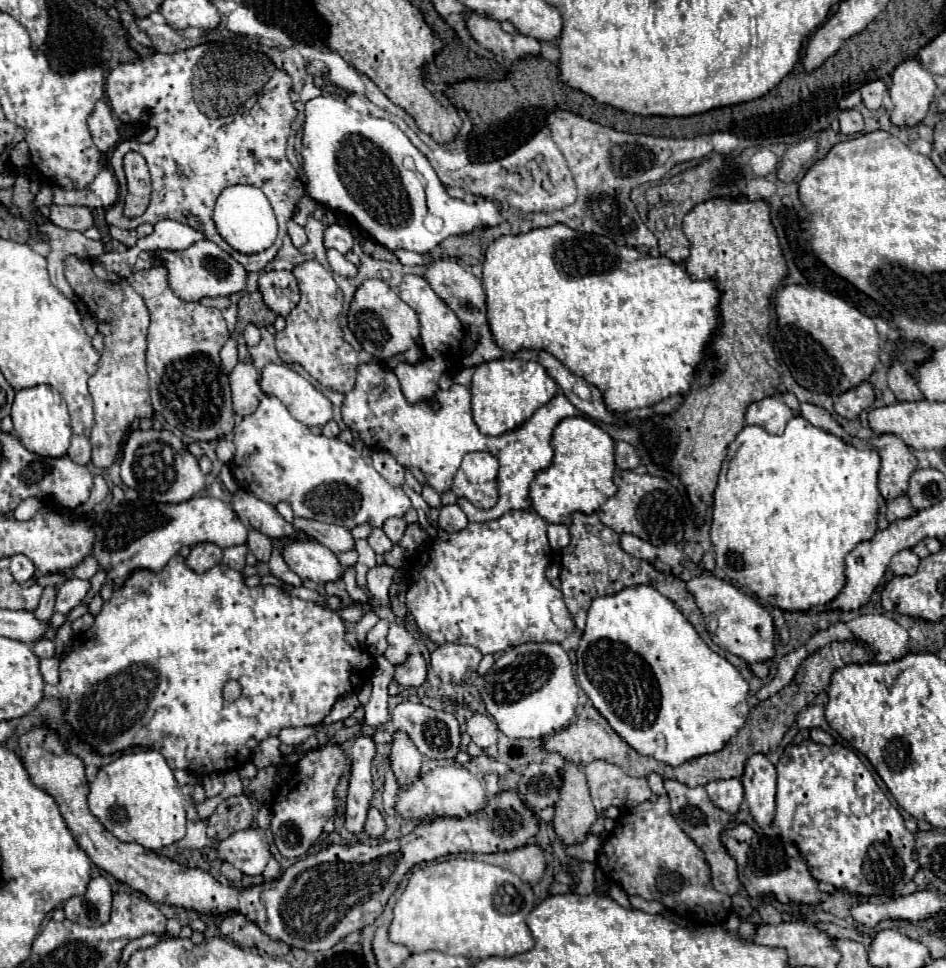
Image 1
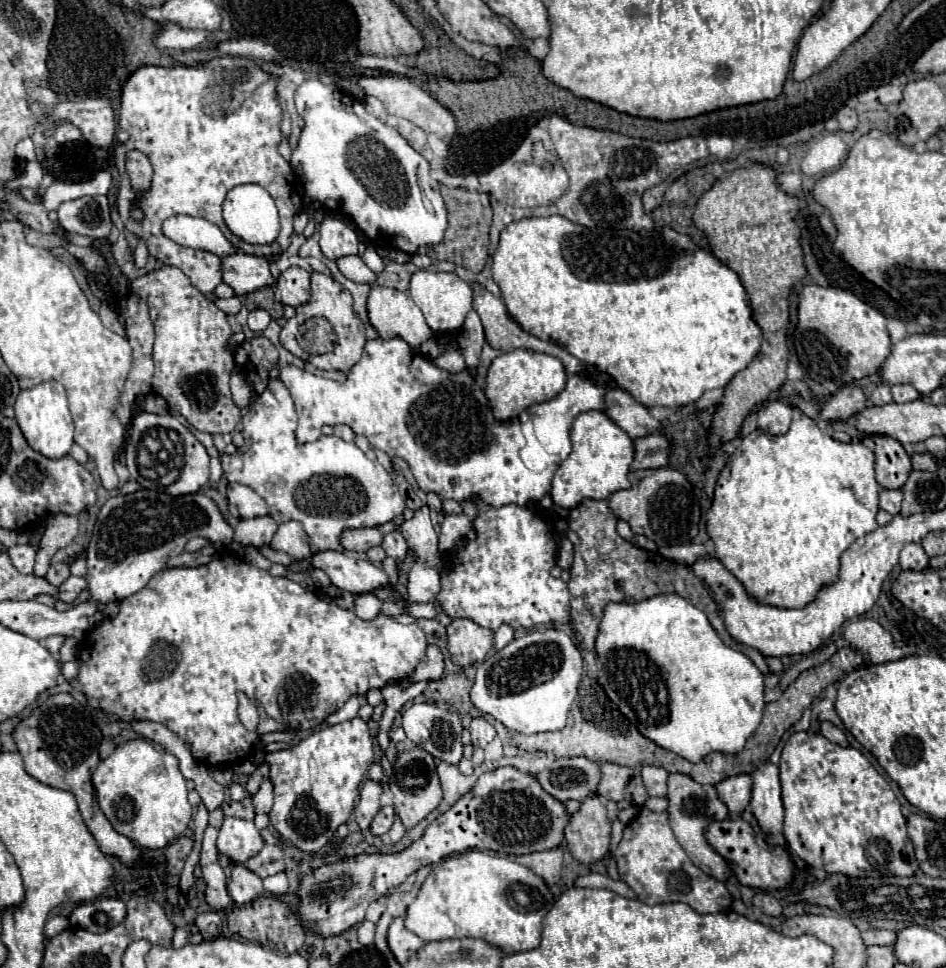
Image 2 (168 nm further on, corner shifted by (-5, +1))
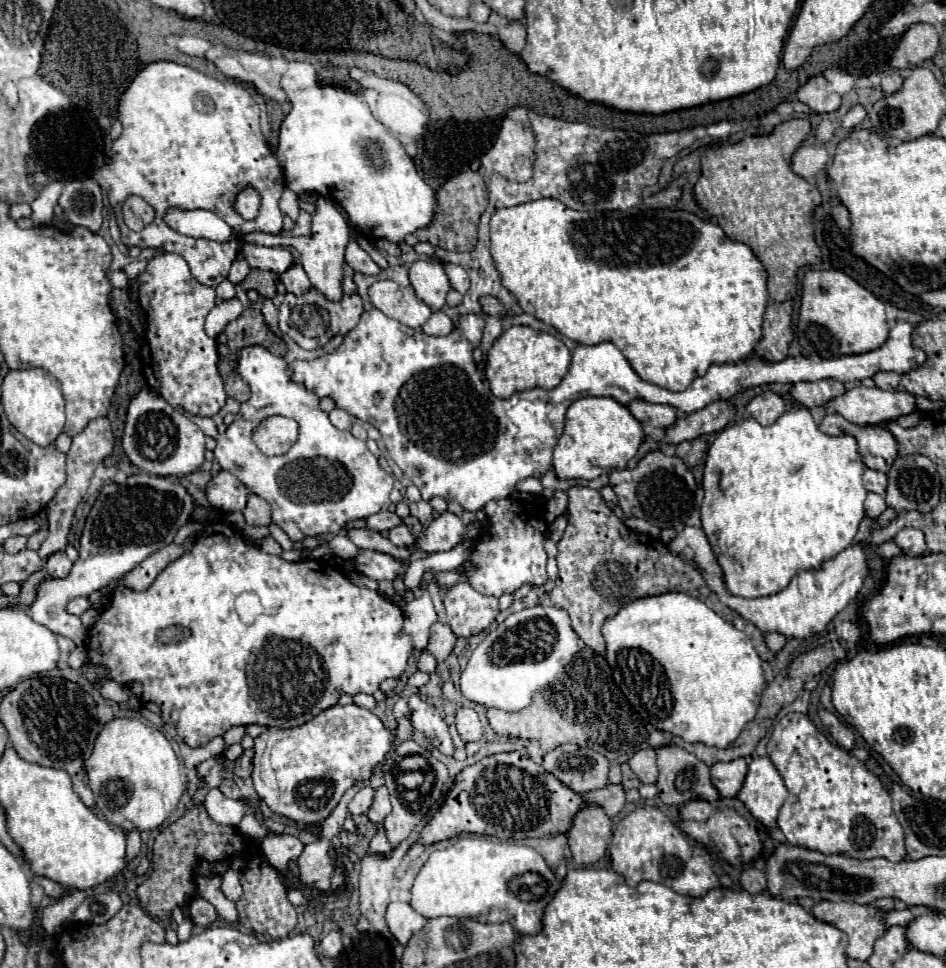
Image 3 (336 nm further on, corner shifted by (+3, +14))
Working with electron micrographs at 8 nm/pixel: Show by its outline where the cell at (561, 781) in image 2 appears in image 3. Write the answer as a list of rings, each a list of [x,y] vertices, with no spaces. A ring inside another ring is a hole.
[[[573,744],[557,746],[543,756],[541,766],[579,794],[607,786],[609,760],[591,748]]]

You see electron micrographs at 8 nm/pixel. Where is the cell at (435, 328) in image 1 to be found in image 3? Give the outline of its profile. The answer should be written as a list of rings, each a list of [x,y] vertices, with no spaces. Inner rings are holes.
[[[427,258],[413,262],[409,268],[409,280],[415,290],[415,296],[433,312],[439,312],[445,306],[451,282],[439,260]]]

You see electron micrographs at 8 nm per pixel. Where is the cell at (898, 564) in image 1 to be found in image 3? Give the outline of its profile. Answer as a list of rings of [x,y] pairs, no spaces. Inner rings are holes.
[[[903,528],[897,532],[897,536],[893,538],[893,542],[903,548],[903,552],[907,552],[909,556],[919,556],[925,554],[927,546],[925,546],[925,538],[919,530],[915,528]]]

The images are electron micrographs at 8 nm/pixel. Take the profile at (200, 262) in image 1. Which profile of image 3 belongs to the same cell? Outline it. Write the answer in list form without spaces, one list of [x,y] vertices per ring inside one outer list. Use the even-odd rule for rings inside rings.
[[[241,244],[239,258],[243,258],[251,268],[261,268],[269,272],[285,272],[293,264],[293,256],[285,248],[265,248],[257,244]]]

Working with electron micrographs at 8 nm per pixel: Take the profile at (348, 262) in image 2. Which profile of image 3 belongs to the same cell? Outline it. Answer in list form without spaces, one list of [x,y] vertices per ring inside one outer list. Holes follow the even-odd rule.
[[[349,242],[347,244],[347,250],[345,250],[345,264],[349,264],[355,272],[361,272],[361,274],[379,274],[381,268],[369,258],[369,254],[365,250],[361,250],[361,246],[357,242]]]

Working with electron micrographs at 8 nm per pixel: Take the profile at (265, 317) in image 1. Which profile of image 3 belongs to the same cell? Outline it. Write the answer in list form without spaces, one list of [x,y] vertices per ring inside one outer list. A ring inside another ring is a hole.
[[[251,270],[247,278],[241,282],[241,288],[247,290],[257,290],[259,296],[263,298],[273,298],[275,296],[275,274],[265,272],[265,270]]]

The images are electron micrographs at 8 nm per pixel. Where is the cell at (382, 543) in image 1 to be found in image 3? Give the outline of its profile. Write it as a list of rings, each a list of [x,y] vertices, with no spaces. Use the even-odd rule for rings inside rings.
[[[405,524],[391,528],[389,530],[389,540],[395,546],[411,546],[413,544],[413,536],[411,536],[411,532],[409,532],[409,528]]]

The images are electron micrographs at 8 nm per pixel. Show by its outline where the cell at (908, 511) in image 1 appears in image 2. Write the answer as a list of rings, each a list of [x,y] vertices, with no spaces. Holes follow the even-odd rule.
[[[881,489],[879,491],[879,507],[889,511],[891,515],[897,515],[901,509],[903,493],[899,489]]]

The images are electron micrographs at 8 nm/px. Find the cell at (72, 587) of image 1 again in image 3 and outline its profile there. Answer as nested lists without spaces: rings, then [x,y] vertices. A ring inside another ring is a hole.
[[[57,552],[57,554],[49,556],[45,570],[51,578],[67,578],[67,574],[71,572],[71,566],[73,566],[73,562],[65,556],[65,552]]]

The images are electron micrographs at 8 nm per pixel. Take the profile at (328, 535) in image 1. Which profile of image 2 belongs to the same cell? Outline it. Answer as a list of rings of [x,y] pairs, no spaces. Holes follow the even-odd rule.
[[[349,529],[343,533],[341,543],[349,551],[367,551],[383,543],[383,533],[379,529]]]

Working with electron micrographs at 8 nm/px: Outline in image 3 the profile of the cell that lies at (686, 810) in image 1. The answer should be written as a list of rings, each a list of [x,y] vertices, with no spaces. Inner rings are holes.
[[[667,746],[667,748],[659,748],[657,750],[657,766],[659,766],[659,780],[657,780],[657,788],[659,788],[659,798],[665,806],[671,808],[681,808],[683,804],[687,804],[689,800],[707,800],[711,804],[715,804],[719,800],[719,792],[717,788],[711,784],[711,776],[709,776],[709,766],[705,766],[701,760],[697,760],[693,754],[689,754],[683,748],[677,746]]]

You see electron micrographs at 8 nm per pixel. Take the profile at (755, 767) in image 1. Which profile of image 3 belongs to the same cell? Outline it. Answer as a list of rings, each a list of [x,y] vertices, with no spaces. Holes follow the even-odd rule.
[[[767,756],[749,760],[749,772],[737,798],[767,828],[775,826],[779,808],[787,798],[787,788]]]

